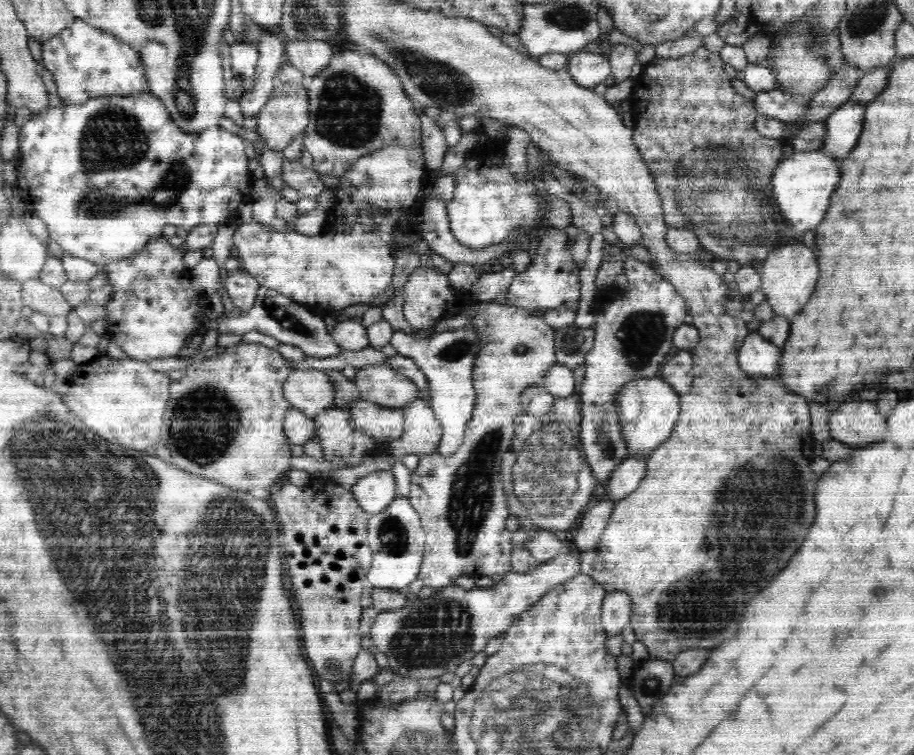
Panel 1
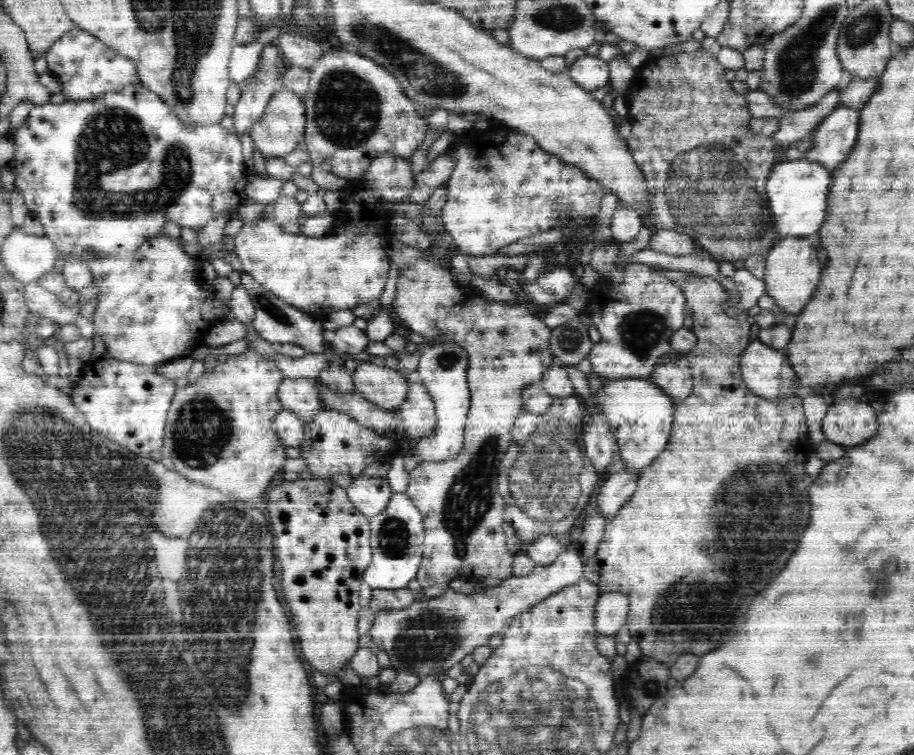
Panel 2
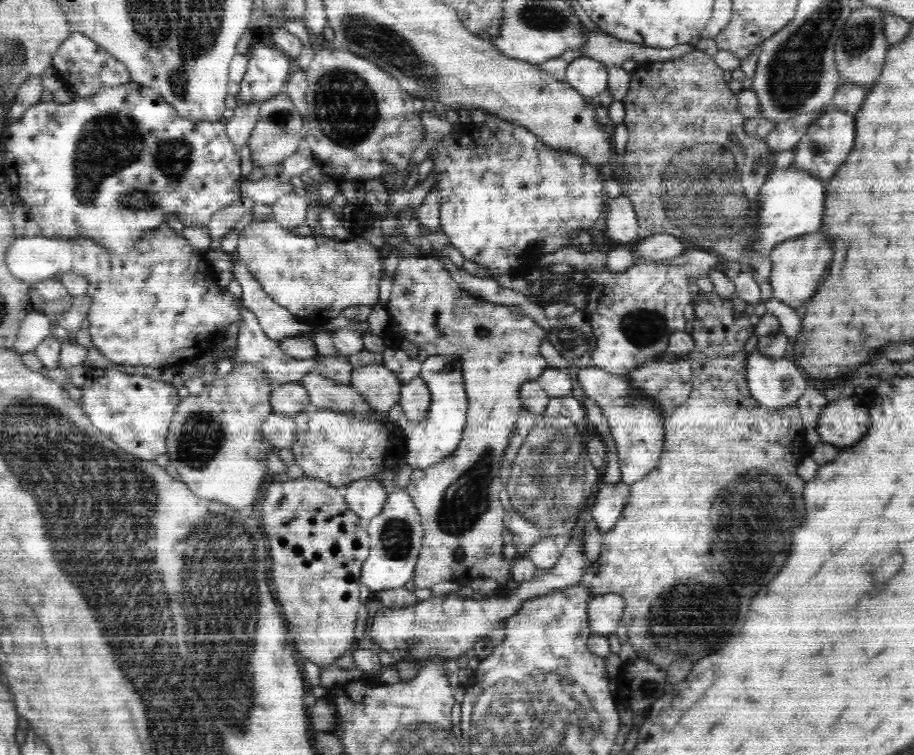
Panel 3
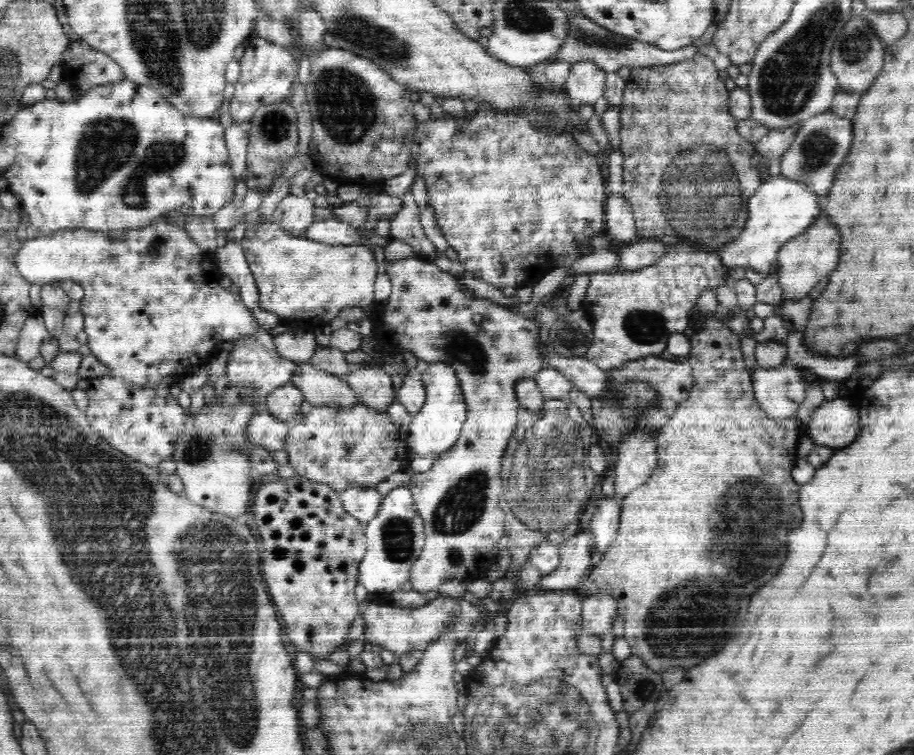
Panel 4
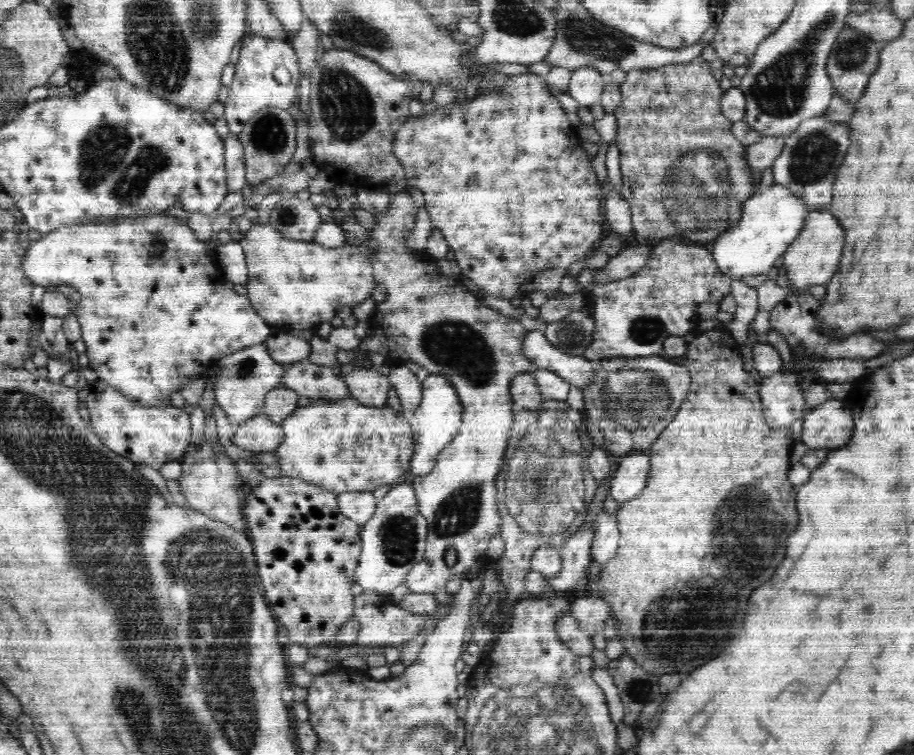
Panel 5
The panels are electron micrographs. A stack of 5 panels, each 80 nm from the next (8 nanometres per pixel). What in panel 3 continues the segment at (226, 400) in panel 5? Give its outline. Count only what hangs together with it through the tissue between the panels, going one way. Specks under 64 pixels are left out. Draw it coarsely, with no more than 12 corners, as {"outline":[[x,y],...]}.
{"outline":[[240,300],[233,364],[254,364],[273,386],[297,382],[317,355],[296,359],[262,331]]}

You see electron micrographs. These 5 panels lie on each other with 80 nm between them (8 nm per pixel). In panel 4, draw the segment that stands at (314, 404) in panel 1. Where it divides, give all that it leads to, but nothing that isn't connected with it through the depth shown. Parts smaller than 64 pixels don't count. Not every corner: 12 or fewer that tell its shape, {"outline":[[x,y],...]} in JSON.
{"outline":[[288,382],[266,396],[272,416],[291,421],[303,392]]}

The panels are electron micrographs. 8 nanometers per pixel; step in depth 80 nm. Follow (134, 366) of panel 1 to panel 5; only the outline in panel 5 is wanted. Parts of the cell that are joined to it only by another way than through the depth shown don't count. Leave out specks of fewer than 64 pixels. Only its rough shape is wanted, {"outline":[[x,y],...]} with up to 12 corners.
{"outline":[[98,379],[86,401],[102,444],[159,470],[190,446],[189,414]]}

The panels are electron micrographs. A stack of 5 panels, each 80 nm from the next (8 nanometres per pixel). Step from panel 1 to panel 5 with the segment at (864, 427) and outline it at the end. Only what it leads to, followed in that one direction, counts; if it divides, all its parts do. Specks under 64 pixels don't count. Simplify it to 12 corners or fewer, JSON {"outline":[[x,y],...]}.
{"outline":[[828,399],[803,417],[809,450],[850,442],[852,412]]}

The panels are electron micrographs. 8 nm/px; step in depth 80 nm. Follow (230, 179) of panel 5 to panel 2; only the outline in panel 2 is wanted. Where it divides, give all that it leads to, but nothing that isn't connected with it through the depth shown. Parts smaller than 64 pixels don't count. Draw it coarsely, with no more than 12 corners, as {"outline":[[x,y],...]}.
{"outline":[[279,46],[263,48],[256,82],[241,93],[232,122],[236,137],[251,130],[272,95],[284,88]]}

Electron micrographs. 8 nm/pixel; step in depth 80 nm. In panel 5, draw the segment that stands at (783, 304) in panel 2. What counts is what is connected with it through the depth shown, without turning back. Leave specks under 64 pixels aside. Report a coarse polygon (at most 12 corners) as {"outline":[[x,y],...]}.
{"outline":[[812,211],[783,253],[791,292],[829,284],[846,232]]}

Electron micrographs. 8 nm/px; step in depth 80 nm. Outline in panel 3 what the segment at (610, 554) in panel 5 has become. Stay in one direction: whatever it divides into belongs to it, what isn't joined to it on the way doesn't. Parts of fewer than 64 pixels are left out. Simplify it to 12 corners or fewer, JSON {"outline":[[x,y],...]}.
{"outline":[[603,485],[592,518],[603,535],[618,522],[629,486]]}

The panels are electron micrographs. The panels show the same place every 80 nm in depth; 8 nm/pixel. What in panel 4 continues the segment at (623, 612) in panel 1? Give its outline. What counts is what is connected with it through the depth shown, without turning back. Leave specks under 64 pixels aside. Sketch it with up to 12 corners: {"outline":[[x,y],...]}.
{"outline":[[587,595],[582,630],[599,636],[618,618],[613,596]]}

